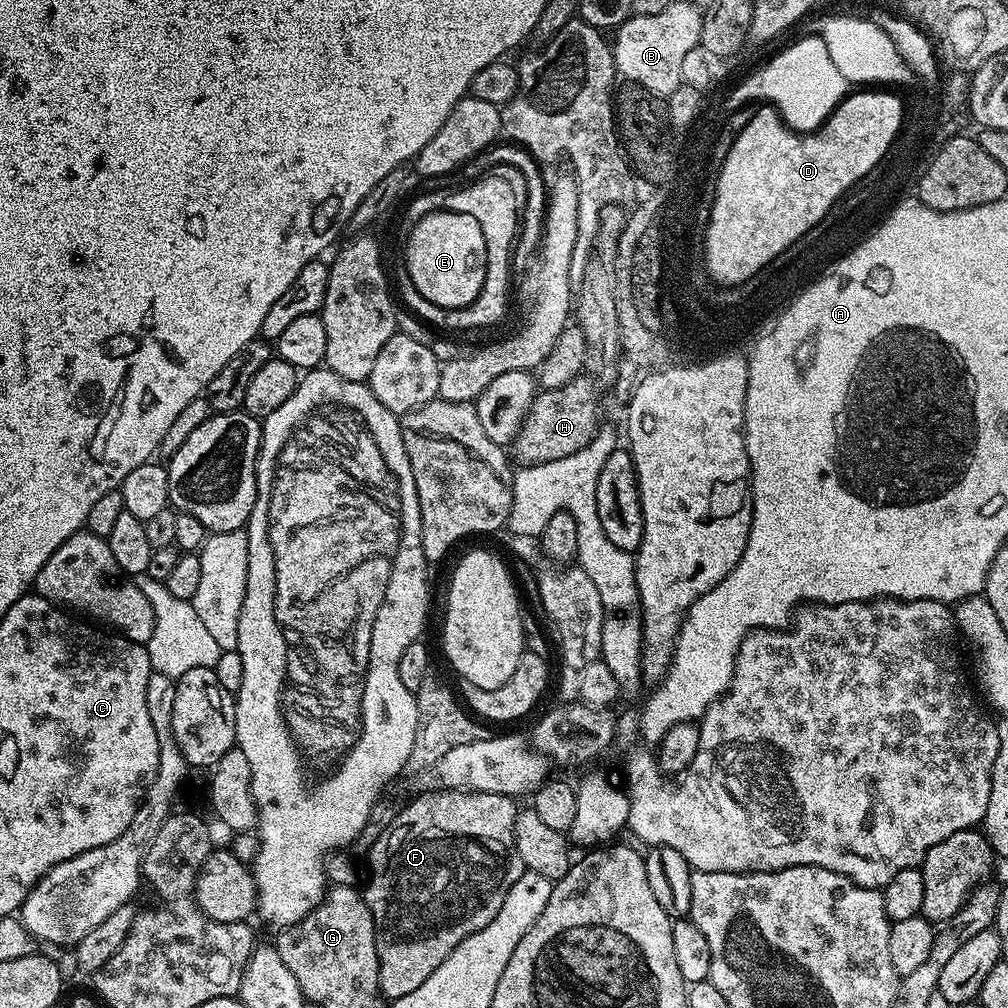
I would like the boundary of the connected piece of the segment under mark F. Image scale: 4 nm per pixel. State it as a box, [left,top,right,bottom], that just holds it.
[362,790,526,1002]

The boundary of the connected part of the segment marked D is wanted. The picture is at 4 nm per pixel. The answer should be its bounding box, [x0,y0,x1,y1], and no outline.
[702,90,900,280]

